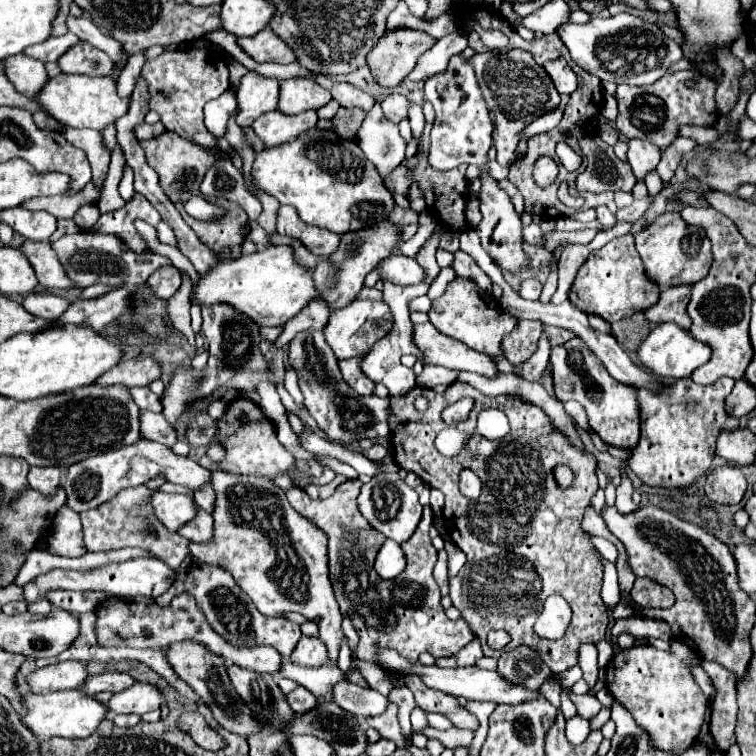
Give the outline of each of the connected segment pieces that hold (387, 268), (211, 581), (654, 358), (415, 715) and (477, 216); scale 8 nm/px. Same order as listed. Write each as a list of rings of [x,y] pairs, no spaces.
[[[393,254],[385,258],[381,264],[381,278],[387,278],[393,284],[419,284],[425,278],[425,270],[417,264],[415,258],[403,256],[403,254]]]
[[[187,558],[177,568],[175,584],[165,594],[161,594],[155,602],[159,606],[169,606],[173,596],[183,594],[183,592],[193,594],[193,598],[197,600],[197,606],[201,606],[209,626],[213,626],[213,630],[217,630],[217,634],[221,634],[227,642],[233,642],[233,646],[273,646],[285,658],[289,658],[301,638],[299,624],[289,622],[285,618],[265,618],[265,614],[261,614],[257,610],[257,606],[253,606],[253,602],[249,602],[249,596],[219,566],[201,564],[201,562],[193,562],[191,558]]]
[[[673,322],[657,324],[649,332],[649,336],[641,342],[637,354],[649,370],[653,370],[655,374],[665,376],[665,378],[687,378],[693,374],[695,368],[703,366],[711,358],[711,350],[709,350],[709,346],[705,346],[705,342],[697,342],[687,330],[681,330],[681,326],[677,326]]]
[[[415,708],[411,712],[411,726],[413,726],[413,732],[421,732],[427,728],[427,714],[421,708]]]
[[[471,198],[471,200],[469,200],[469,208],[465,210],[465,216],[467,216],[467,220],[471,222],[473,228],[479,224],[479,220],[481,220],[481,210],[479,210],[477,198]]]

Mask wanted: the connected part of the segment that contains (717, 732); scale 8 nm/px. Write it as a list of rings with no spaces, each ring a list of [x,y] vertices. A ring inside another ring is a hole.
[[[701,662],[701,666],[713,680],[713,688],[717,692],[707,708],[709,718],[707,730],[711,742],[705,742],[705,746],[713,752],[727,752],[727,748],[735,742],[735,718],[737,718],[735,676],[717,662]]]

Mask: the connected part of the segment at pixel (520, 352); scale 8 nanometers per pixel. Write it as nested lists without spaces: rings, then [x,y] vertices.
[[[519,320],[519,326],[511,336],[507,336],[501,344],[505,357],[511,364],[521,364],[525,362],[533,352],[535,344],[541,338],[541,322],[533,320]]]

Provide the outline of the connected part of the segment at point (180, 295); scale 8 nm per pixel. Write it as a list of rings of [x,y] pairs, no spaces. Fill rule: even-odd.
[[[181,272],[183,282],[178,292],[172,296],[167,303],[167,310],[172,325],[185,334],[188,342],[195,345],[195,336],[191,328],[191,316],[189,300],[192,291],[192,283],[185,273]]]

